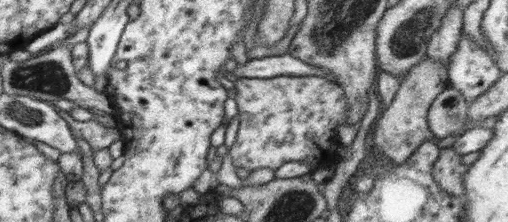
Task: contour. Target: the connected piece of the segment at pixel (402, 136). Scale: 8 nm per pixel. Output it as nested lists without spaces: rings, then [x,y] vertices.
[[[425,56],[412,66],[400,81],[399,90],[394,95],[382,116],[376,120],[373,130],[374,146],[391,158],[396,164],[406,162],[406,159],[424,142],[435,140],[433,132],[427,123],[427,114],[432,108],[433,100],[452,88],[448,79],[448,64],[437,62],[433,57]]]

